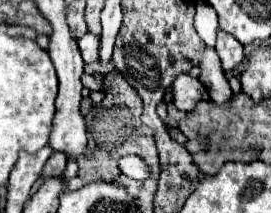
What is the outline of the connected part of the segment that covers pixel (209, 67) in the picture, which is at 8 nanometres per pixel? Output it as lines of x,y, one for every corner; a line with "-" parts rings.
203,46
199,52
199,62
197,66
201,68
201,74
199,74
199,80
203,82
203,86
207,88
209,92
209,98
213,102
227,102
231,98
231,88
229,88
229,82
225,78
225,72
221,68
221,60
217,56
217,50
213,46

